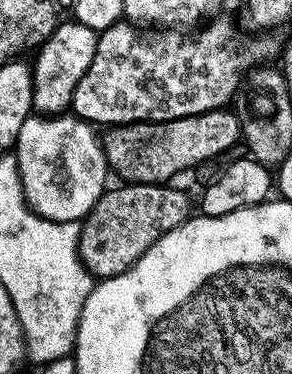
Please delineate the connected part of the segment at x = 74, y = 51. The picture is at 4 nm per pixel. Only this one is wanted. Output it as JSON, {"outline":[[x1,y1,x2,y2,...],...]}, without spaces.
{"outline":[[75,19,57,25,51,37,39,46,32,70,32,107,40,115,60,115,72,104,72,96,88,69,98,57,97,30,80,24]]}

